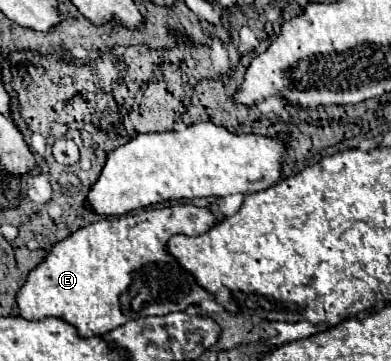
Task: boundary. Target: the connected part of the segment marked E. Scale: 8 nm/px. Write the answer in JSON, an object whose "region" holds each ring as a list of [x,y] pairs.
{"region":[[[178,204],[168,208],[146,208],[120,218],[108,218],[94,222],[86,228],[76,230],[66,240],[58,242],[42,264],[38,264],[30,274],[28,282],[18,290],[16,302],[20,316],[26,320],[44,320],[48,316],[64,318],[70,322],[82,338],[104,336],[108,330],[124,326],[132,318],[164,316],[170,312],[184,312],[192,304],[198,306],[202,300],[212,300],[194,278],[184,270],[172,254],[166,250],[168,238],[174,234],[204,234],[218,224],[216,214],[210,208],[200,208],[194,204]]]}

